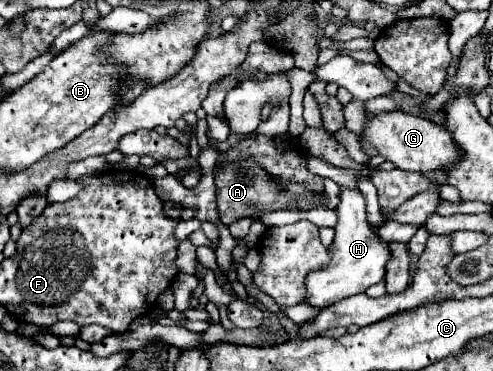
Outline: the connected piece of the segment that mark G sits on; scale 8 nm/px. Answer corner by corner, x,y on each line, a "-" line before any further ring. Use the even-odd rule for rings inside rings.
391,110
369,116
363,126
361,140
373,144
375,150
385,160
393,162
401,170
415,170
415,172
443,170
459,158
459,150
455,148
451,134
443,126
437,126
435,122
407,114
403,110

